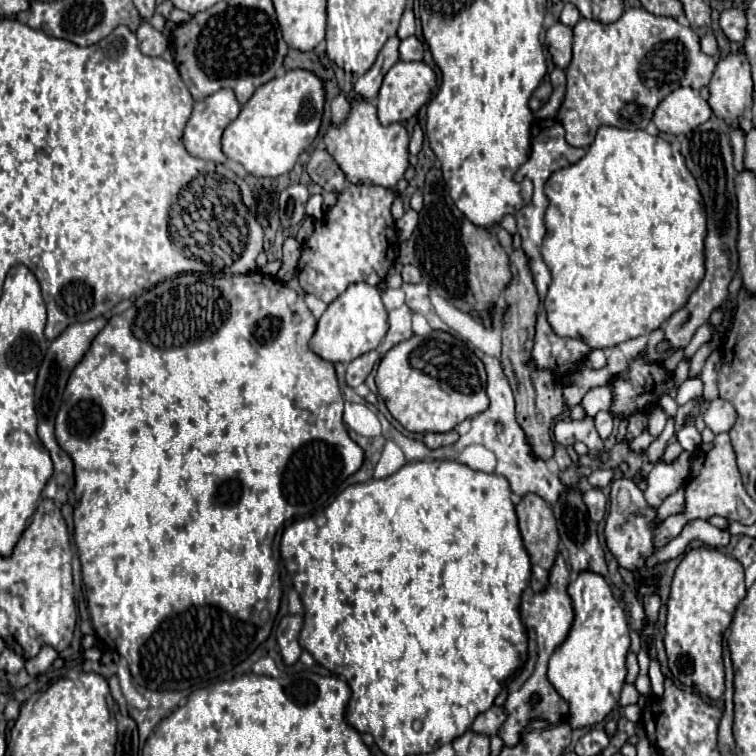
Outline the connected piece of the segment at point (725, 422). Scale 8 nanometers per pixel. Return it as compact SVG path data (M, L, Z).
M716 399L712 403L706 405L706 411L704 411L704 423L706 427L710 427L714 433L724 433L724 431L730 431L732 425L736 421L736 411L734 407L724 401L724 399Z

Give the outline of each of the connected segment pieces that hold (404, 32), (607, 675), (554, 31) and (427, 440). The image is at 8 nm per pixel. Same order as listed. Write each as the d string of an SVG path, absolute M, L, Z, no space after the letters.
M406 9L404 15L402 15L402 21L400 21L398 37L400 39L406 39L406 37L414 35L414 29L416 29L416 25L414 25L414 13L412 13L412 9Z
M584 571L568 587L574 603L574 623L564 643L552 653L548 679L568 703L568 723L572 729L602 723L618 705L626 679L626 653L630 649L630 629L622 605L614 599L604 577Z
M554 23L546 31L546 47L552 61L566 69L572 59L572 27L566 27L562 23Z
M450 431L450 433L426 433L424 435L424 445L428 449L440 449L444 445L456 443L456 439L458 439L456 431Z

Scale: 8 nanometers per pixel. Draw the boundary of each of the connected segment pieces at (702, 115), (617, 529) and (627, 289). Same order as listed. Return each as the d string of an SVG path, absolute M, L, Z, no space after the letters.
M680 87L658 105L652 121L662 133L680 135L690 133L694 127L708 121L710 115L712 109L698 91L690 87Z
M614 479L612 491L610 491L610 509L606 517L606 545L612 551L612 555L618 559L618 563L626 569L638 569L642 567L644 559L654 553L652 547L652 521L656 517L656 509L650 509L644 501L644 493L636 487L630 479Z
M600 127L586 155L578 163L556 171L548 179L546 195L550 199L550 205L546 209L548 233L544 237L540 251L552 273L552 283L544 301L544 309L548 315L548 323L556 335L582 339L590 349L616 347L624 341L630 341L634 337L648 335L654 329L660 329L662 323L668 321L672 313L676 313L678 309L686 305L692 291L696 291L696 287L700 285L700 279L704 277L704 239L706 239L706 213L702 205L702 195L696 185L696 179L692 177L692 173L688 171L684 163L684 157L680 153L674 153L670 143L664 141L662 137L652 137L642 129L628 131L628 129L616 129L616 127Z

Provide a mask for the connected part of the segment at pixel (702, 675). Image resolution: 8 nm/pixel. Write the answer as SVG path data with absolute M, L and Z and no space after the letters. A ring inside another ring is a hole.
M698 547L688 551L680 565L676 567L676 575L672 581L672 591L668 597L668 611L666 611L666 633L664 633L664 645L668 655L668 667L672 673L672 679L688 685L688 679L692 687L696 687L698 693L708 695L710 699L718 699L724 693L724 661L722 661L722 639L724 631L728 629L732 615L736 611L736 605L744 599L746 585L744 585L744 567L738 559L728 557L712 547Z

